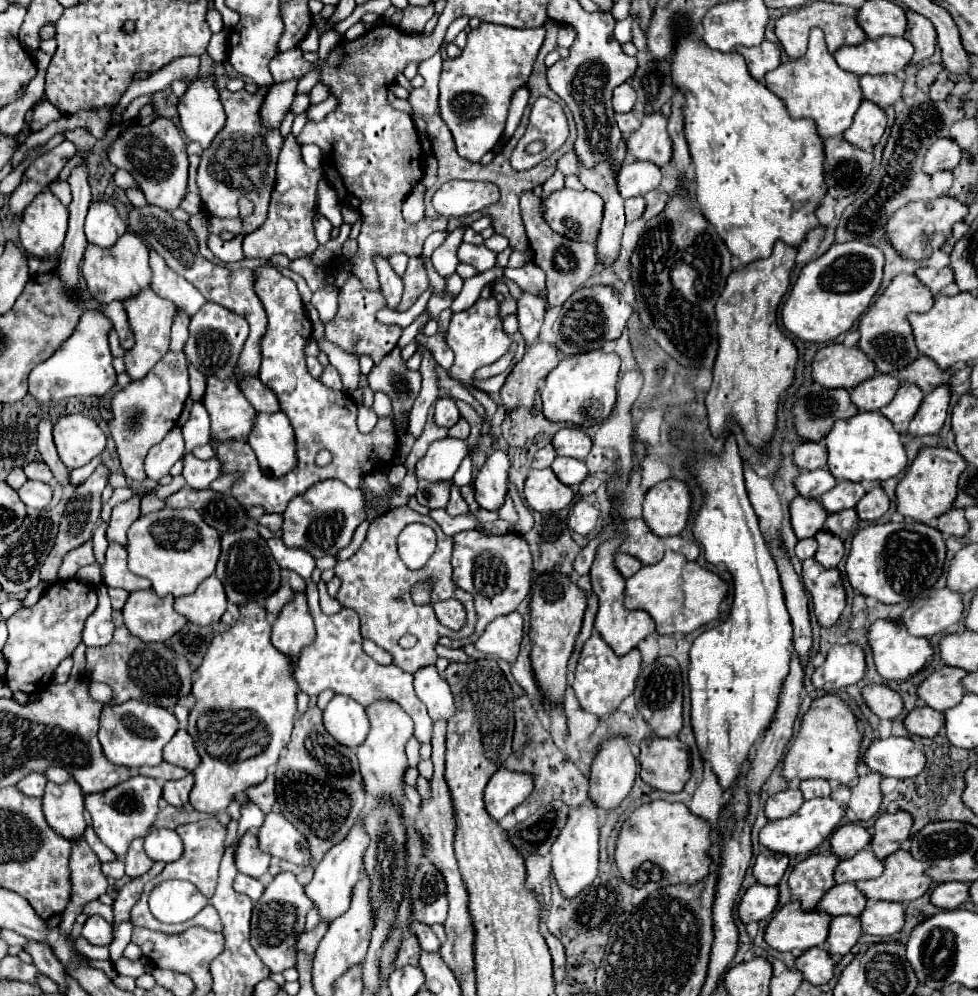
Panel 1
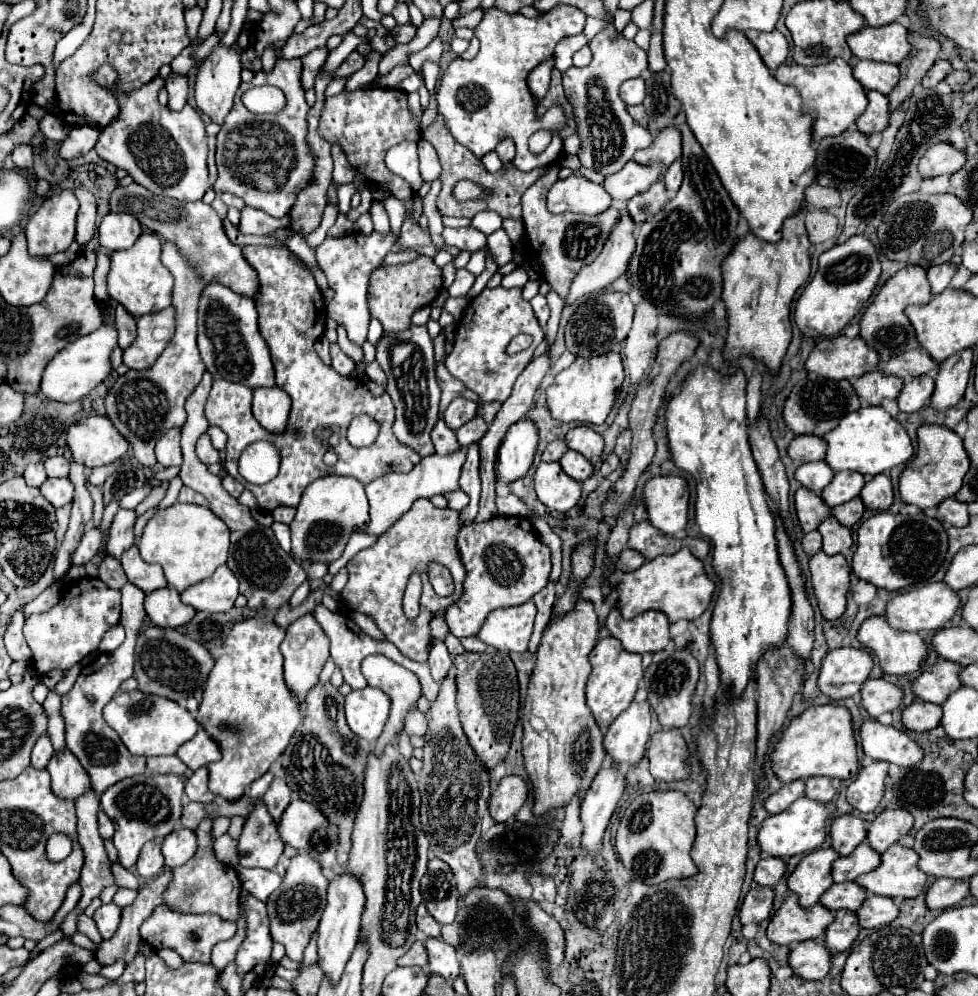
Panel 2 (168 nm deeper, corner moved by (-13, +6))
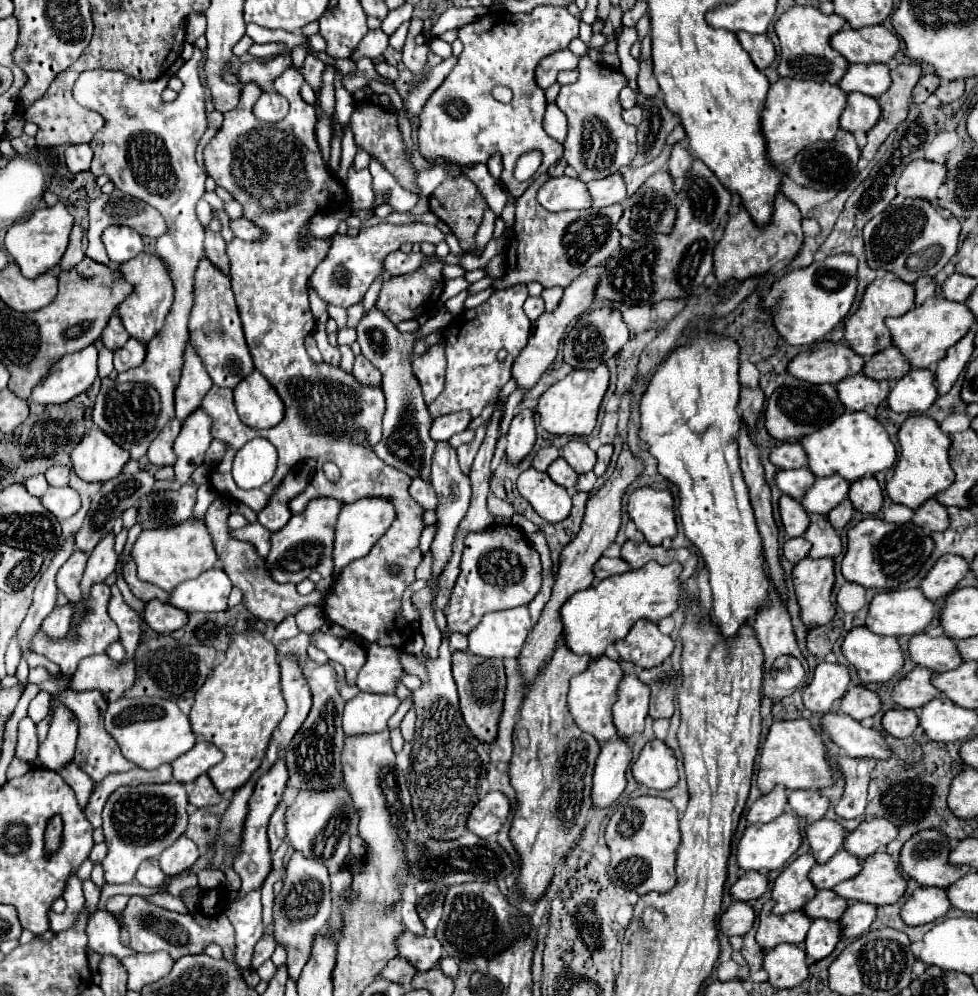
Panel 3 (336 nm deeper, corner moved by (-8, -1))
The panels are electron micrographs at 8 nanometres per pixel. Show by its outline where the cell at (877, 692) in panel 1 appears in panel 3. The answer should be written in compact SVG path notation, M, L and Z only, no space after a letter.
M864 685L850 687L838 703L838 711L844 715L850 715L856 721L874 717L880 711L880 707L882 707L882 703L880 703L878 695L870 689L866 689Z

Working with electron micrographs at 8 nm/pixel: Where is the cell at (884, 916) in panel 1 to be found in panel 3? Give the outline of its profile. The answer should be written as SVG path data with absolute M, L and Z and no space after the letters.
M854 901L846 907L844 915L838 919L840 927L842 927L842 935L844 937L860 937L868 931L870 923L876 917L876 907L868 905L868 903L860 903Z

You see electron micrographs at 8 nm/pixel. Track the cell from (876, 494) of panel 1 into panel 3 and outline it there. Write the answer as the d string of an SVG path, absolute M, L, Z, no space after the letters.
M862 477L850 483L848 499L852 501L854 509L864 515L878 513L882 507L882 489L874 477Z

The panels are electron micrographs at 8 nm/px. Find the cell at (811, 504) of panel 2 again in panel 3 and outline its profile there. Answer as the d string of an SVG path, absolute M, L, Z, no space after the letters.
M788 495L780 497L780 519L788 537L800 537L810 525L808 513L802 511L800 503L796 499L790 499Z

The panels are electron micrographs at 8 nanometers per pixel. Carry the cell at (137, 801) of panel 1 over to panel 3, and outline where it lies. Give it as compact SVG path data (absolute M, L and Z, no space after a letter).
M178 781L116 789L108 797L102 813L102 829L108 845L108 855L102 861L106 883L132 883L136 869L142 861L150 857L160 857L166 847L170 847L178 837L182 837L188 825L186 807L186 787Z

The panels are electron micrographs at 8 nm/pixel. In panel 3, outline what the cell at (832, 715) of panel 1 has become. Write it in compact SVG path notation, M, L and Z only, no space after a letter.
M808 719L772 723L760 753L760 765L756 777L760 793L764 795L770 793L774 785L784 785L788 789L822 789L832 785L832 771L824 755L826 747L820 735L816 735L814 729L810 727Z

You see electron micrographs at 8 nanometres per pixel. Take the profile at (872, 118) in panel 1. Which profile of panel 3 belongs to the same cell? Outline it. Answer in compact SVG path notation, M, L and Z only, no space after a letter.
M846 95L848 103L840 117L840 127L854 133L854 131L870 131L876 121L880 119L880 105L874 97L868 95Z

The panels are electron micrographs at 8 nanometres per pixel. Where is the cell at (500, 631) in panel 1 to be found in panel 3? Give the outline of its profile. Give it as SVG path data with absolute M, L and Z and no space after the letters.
M526 605L486 613L468 633L468 651L480 657L518 657L530 631L532 619Z

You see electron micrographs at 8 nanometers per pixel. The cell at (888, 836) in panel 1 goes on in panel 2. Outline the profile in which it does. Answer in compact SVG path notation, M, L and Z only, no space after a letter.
M899 808L899 810L883 810L875 822L871 822L867 830L867 842L879 854L883 854L891 844L895 844L901 836L909 834L913 828L913 816Z

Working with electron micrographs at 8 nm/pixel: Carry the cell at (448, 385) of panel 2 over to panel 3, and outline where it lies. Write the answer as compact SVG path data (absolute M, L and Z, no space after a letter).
M438 343L424 355L410 355L412 359L412 373L416 375L424 401L429 405L442 393L444 389L444 375L446 375L446 359L444 359L444 345Z

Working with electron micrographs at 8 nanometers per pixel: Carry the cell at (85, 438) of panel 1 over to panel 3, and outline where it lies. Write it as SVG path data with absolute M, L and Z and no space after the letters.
M92 427L72 451L74 473L84 481L106 483L122 473L128 459L128 451L118 447L98 427Z

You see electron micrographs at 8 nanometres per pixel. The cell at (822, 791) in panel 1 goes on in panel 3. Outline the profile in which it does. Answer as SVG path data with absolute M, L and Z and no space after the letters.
M802 789L802 791L788 791L788 805L800 817L822 819L830 803L818 791Z

